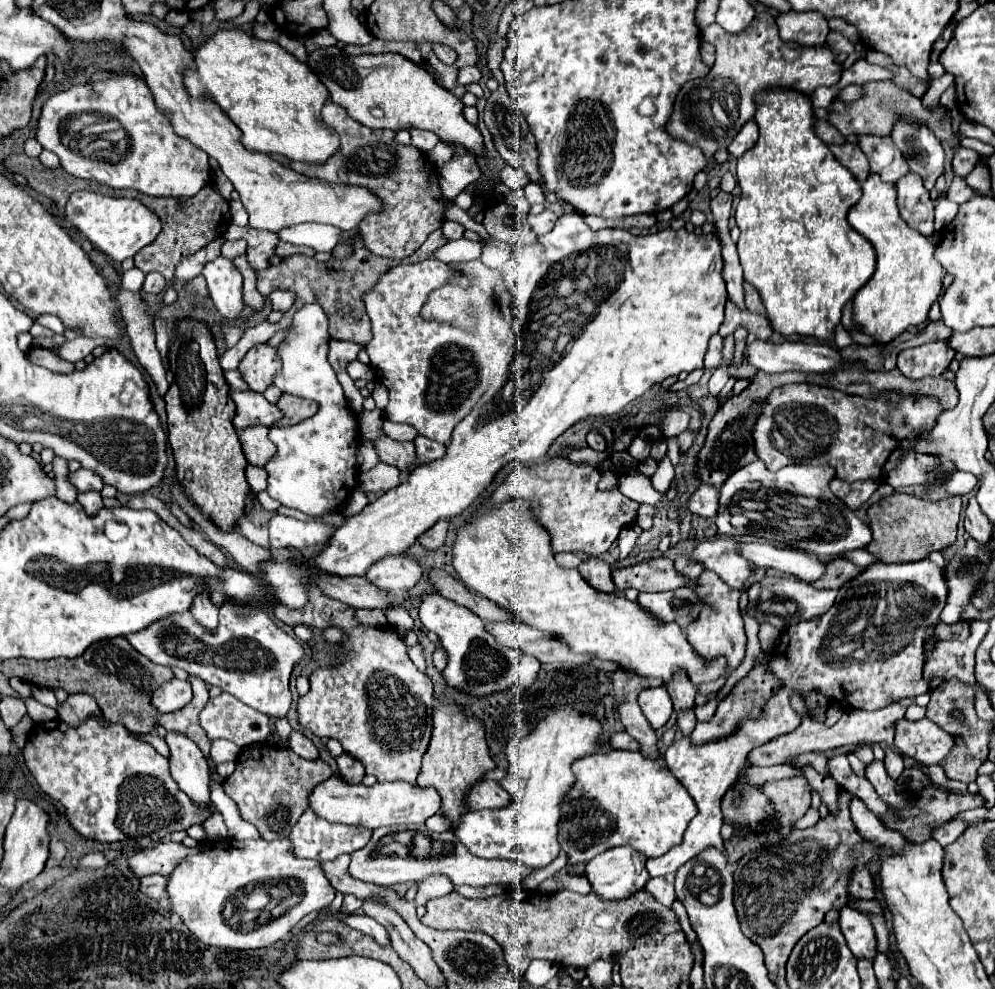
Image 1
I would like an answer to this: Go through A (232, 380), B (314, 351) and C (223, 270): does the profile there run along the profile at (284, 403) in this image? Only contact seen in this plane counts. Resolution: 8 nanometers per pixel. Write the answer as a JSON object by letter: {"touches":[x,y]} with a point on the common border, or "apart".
{"A":"apart","B":{"touches":[306,398]},"C":"apart"}

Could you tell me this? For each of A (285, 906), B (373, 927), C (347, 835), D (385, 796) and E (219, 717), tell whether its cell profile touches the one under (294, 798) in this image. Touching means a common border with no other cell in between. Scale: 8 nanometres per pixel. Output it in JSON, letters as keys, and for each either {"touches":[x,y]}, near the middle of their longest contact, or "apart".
{"A":{"touches":[273,840]},"B":"apart","C":{"touches":[296,822]},"D":{"touches":[314,787]},"E":{"touches":[254,743]}}

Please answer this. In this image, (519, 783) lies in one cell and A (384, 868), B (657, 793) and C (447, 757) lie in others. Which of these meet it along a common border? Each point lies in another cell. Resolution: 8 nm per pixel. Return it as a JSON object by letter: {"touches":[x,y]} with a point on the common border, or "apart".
{"A":{"touches":[489,858]},"B":{"touches":[573,762]},"C":{"touches":[461,820]}}

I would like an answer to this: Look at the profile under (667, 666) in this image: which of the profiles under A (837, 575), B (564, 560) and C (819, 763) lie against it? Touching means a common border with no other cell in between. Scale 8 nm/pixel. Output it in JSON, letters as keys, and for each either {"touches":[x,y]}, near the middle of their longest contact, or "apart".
{"A":"apart","B":{"touches":[560,565]},"C":"apart"}

